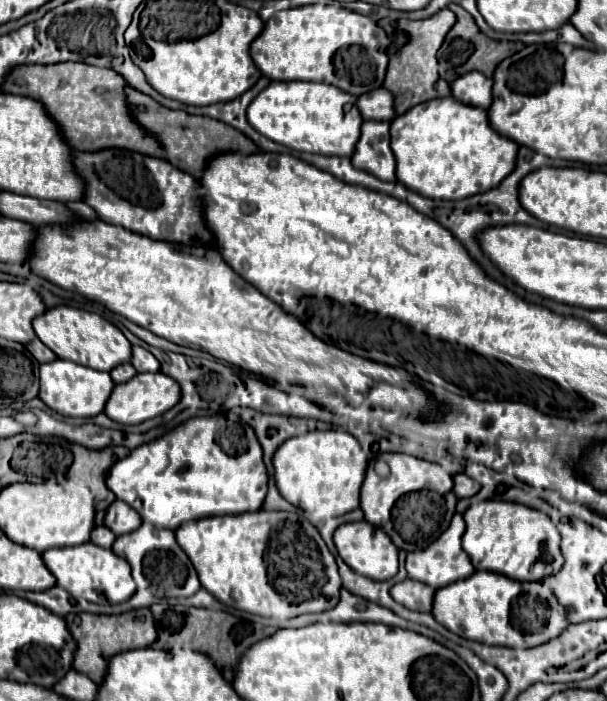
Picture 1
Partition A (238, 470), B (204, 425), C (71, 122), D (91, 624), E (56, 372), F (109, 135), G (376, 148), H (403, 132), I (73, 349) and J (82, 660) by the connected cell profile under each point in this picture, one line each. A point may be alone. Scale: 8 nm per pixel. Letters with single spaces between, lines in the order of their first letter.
A B
C F
D J
E
G
H
I

